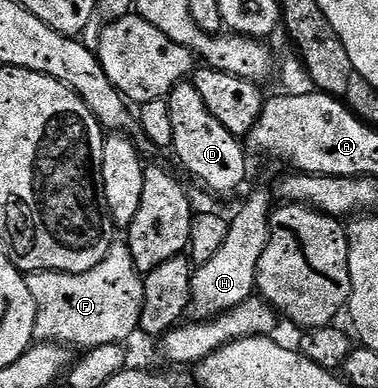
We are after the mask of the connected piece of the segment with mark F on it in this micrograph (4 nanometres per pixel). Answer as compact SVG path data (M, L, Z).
M116 240L111 243L108 252L105 254L105 259L96 266L96 268L90 270L87 273L80 274L64 274L58 271L33 271L28 277L27 282L29 284L29 292L32 294L33 303L36 304L36 324L34 325L34 336L37 341L45 342L57 342L59 345L65 345L72 348L74 346L80 346L82 350L87 350L92 347L98 347L100 344L116 343L121 345L125 343L134 332L139 331L142 321L143 310L143 284L145 279L140 273L138 266L135 264L134 258L132 258L130 246L122 240Z

